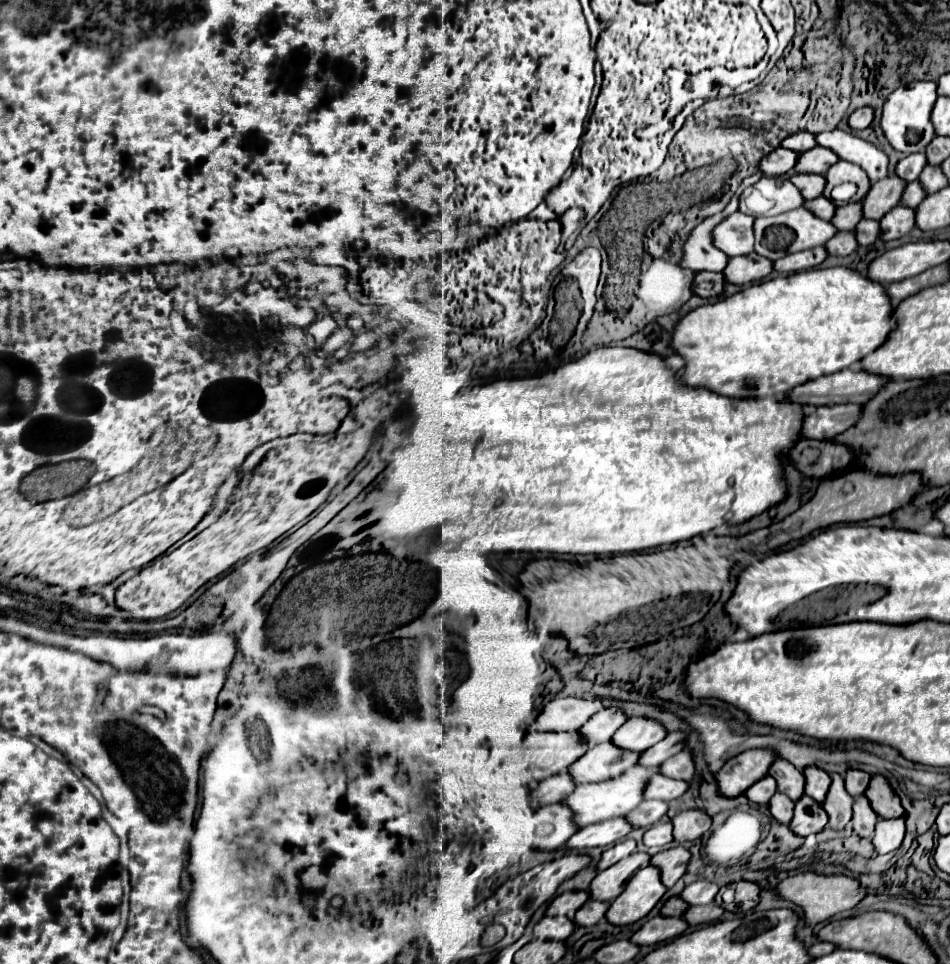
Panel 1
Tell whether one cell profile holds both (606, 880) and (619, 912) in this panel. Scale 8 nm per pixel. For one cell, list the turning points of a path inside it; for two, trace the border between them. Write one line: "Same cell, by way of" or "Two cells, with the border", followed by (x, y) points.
Two cells, with the border (610, 903), (613, 899), (620, 896), (621, 891), (624, 891), (626, 882), (636, 872), (639, 872), (640, 868), (651, 865)

